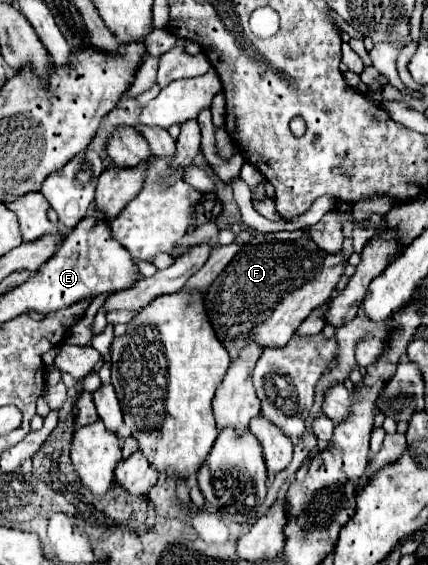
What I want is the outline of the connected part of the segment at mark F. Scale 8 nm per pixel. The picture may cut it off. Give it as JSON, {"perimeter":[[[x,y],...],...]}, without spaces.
{"perimeter":[[[304,237],[296,241],[266,241],[258,245],[244,245],[204,295],[204,309],[208,313],[218,341],[224,343],[232,359],[250,343],[258,343],[262,349],[286,345],[292,339],[296,327],[316,307],[320,307],[332,297],[332,291],[340,275],[344,273],[344,265],[346,263],[342,253],[330,255],[318,249],[318,245],[314,245],[312,239]]]}

